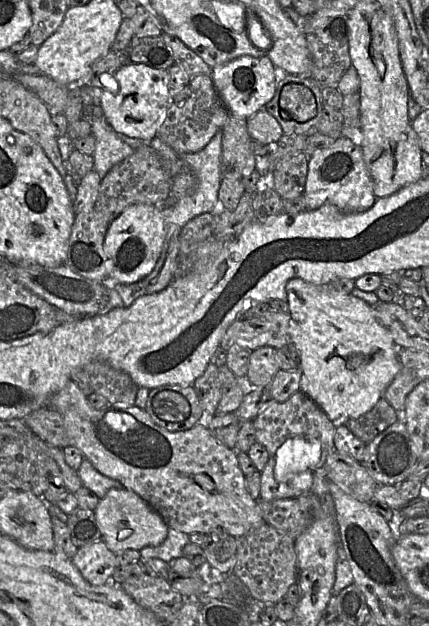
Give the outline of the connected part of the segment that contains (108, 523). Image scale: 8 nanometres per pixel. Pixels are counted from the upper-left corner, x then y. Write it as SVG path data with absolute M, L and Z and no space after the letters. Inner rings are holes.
M125 487L111 488L100 499L95 509L95 517L102 540L115 554L128 549L140 551L147 546L158 546L168 535L169 526L161 515L137 493Z

